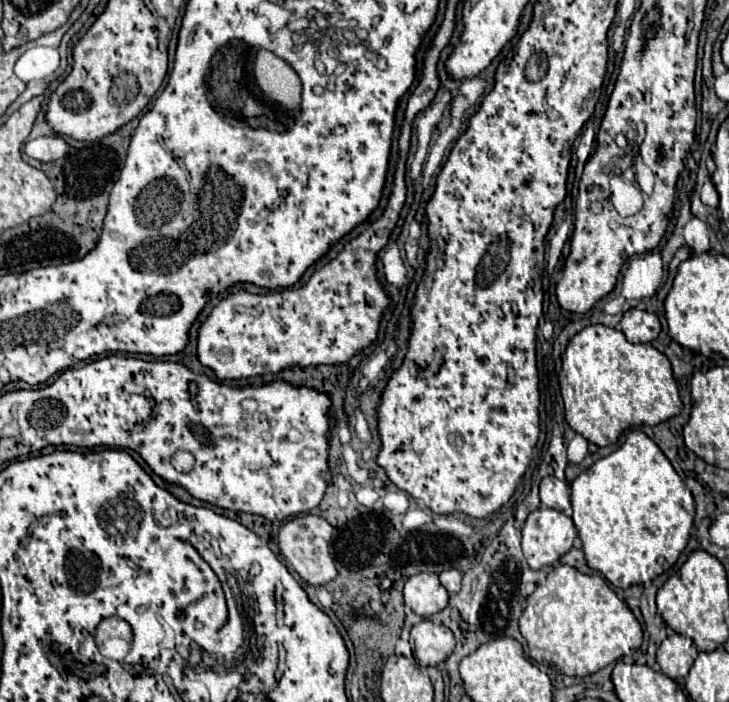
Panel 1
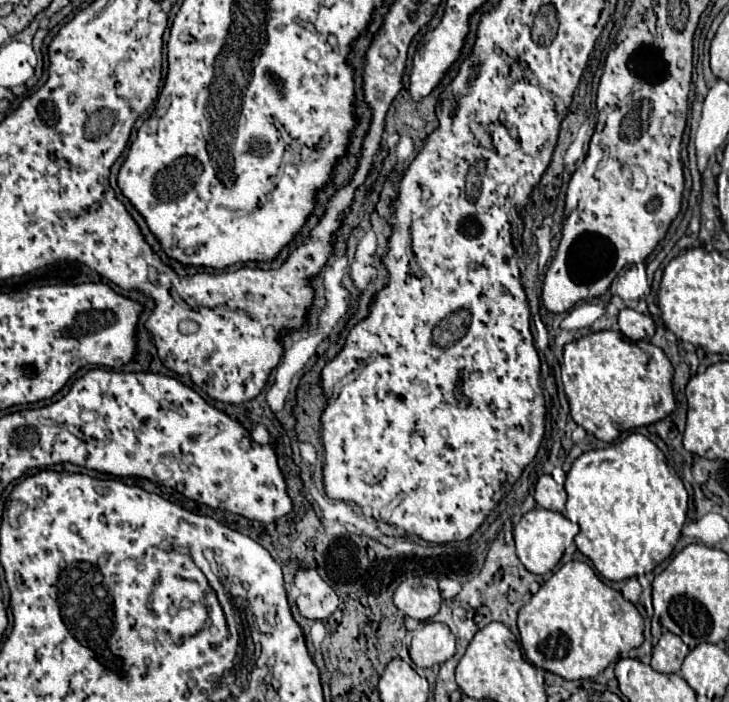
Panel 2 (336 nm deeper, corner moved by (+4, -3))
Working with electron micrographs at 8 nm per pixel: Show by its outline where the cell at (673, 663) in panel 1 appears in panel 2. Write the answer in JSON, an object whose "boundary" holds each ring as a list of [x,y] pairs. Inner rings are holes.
{"boundary":[[[665,631],[653,649],[651,667],[659,673],[679,673],[687,653],[689,653],[687,645],[677,635]]]}

